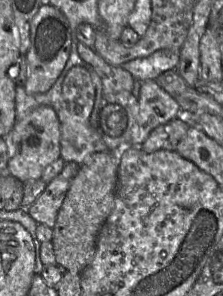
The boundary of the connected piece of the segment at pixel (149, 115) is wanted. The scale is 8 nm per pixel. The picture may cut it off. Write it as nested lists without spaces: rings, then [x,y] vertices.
[[[154,80],[140,83],[139,113],[129,144],[139,146],[158,126],[182,115],[178,103]]]

